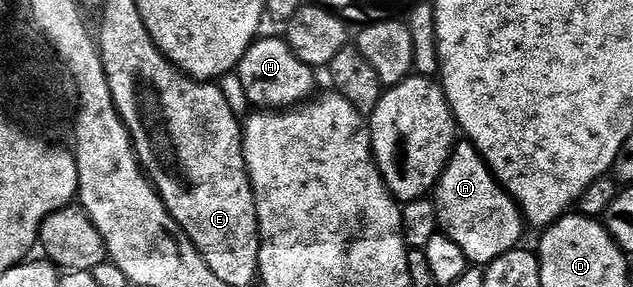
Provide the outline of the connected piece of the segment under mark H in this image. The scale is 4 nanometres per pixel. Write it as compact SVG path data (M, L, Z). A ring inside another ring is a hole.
M257 38L242 57L238 68L240 83L256 109L291 109L303 104L316 87L317 72L297 57L283 38Z

